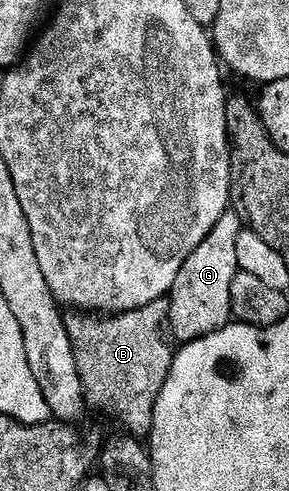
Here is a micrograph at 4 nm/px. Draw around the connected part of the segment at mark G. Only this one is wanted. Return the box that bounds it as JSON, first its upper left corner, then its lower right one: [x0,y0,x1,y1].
[169,211,245,342]

